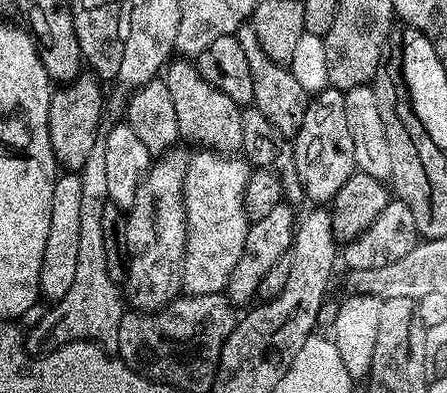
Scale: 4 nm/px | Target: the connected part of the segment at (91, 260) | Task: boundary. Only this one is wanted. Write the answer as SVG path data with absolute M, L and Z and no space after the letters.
M99 144L87 156L87 164L81 171L83 197L79 216L79 260L75 267L75 280L63 296L52 307L49 318L38 324L41 334L50 334L54 343L84 342L92 340L98 344L109 344L117 337L119 320L123 313L123 294L118 283L111 280L107 272L107 256L103 249L103 208L110 205L107 192L107 160L104 145Z

